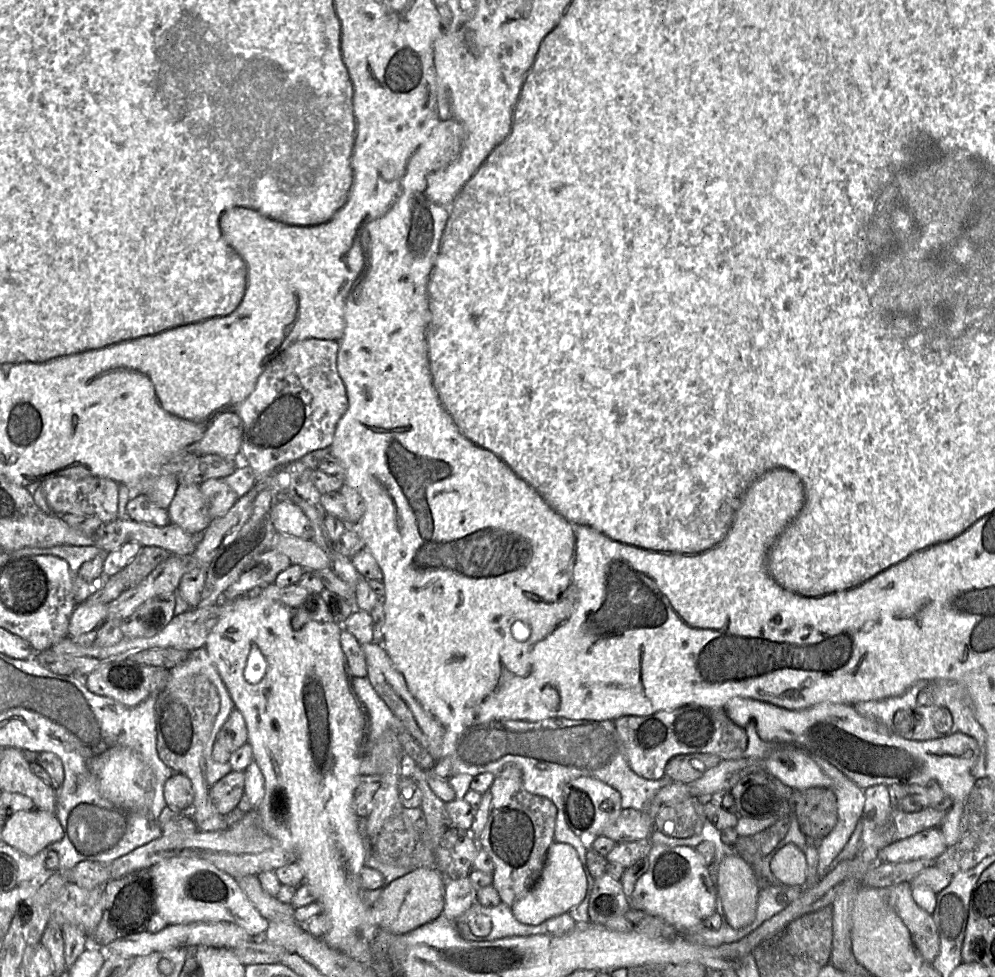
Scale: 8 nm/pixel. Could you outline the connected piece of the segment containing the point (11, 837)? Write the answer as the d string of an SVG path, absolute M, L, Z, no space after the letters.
M33 810L16 813L11 817L3 829L2 842L28 857L33 857L61 837L62 830L55 817Z

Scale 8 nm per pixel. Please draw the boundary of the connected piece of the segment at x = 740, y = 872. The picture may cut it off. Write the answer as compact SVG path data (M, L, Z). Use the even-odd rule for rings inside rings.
M727 856L719 866L715 886L729 926L741 929L755 920L760 884L743 858Z

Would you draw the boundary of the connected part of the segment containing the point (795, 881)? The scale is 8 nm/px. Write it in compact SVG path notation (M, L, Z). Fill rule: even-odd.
M795 845L783 847L770 862L773 880L791 887L802 887L806 884L807 864L804 853Z

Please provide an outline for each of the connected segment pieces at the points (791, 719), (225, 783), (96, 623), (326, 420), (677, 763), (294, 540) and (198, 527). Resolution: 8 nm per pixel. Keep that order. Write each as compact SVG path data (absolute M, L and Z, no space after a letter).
M734 698L725 706L728 717L739 727L752 727L758 736L767 743L778 743L805 750L827 760L862 789L874 785L912 785L927 787L938 784L947 796L952 799L951 807L938 827L947 846L954 845L960 838L960 821L964 802L976 782L972 768L979 755L977 741L967 734L955 733L946 737L916 741L902 738L886 727L859 714L852 705L821 703L802 710L789 710L772 704L748 698Z
M232 771L210 786L209 795L215 810L221 815L234 811L244 796L245 772Z
M87 601L78 604L69 622L67 638L81 646L93 645L107 615L107 604L92 604Z
M305 339L291 344L268 364L253 392L233 408L243 423L239 462L253 469L256 480L314 450L330 449L337 423L348 408L346 388L337 369L338 348L339 341L333 340Z
M706 753L682 754L671 758L665 766L670 781L688 784L699 779L707 770L720 764L719 756Z
M277 534L271 550L286 555L292 564L297 564L309 571L328 569L332 566L330 556L313 540Z
M179 484L167 511L169 524L175 524L191 535L205 530L212 521L200 485Z

